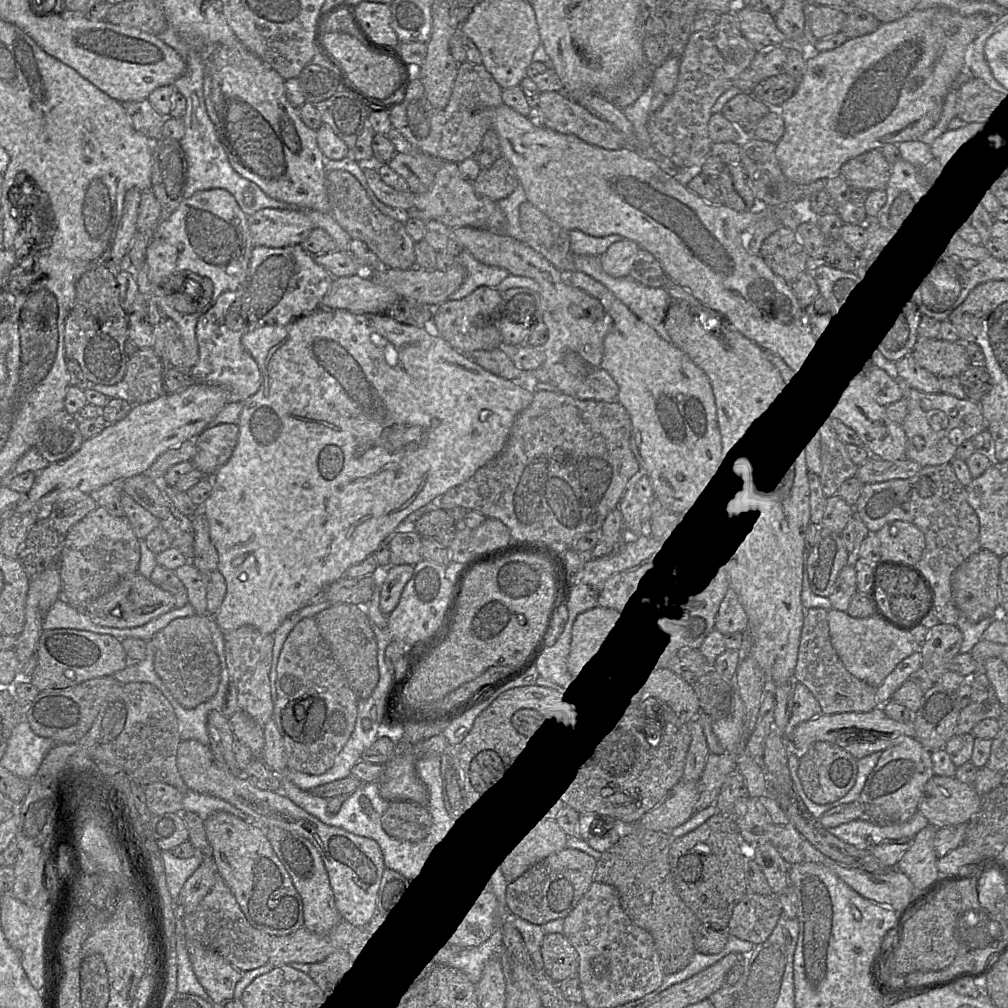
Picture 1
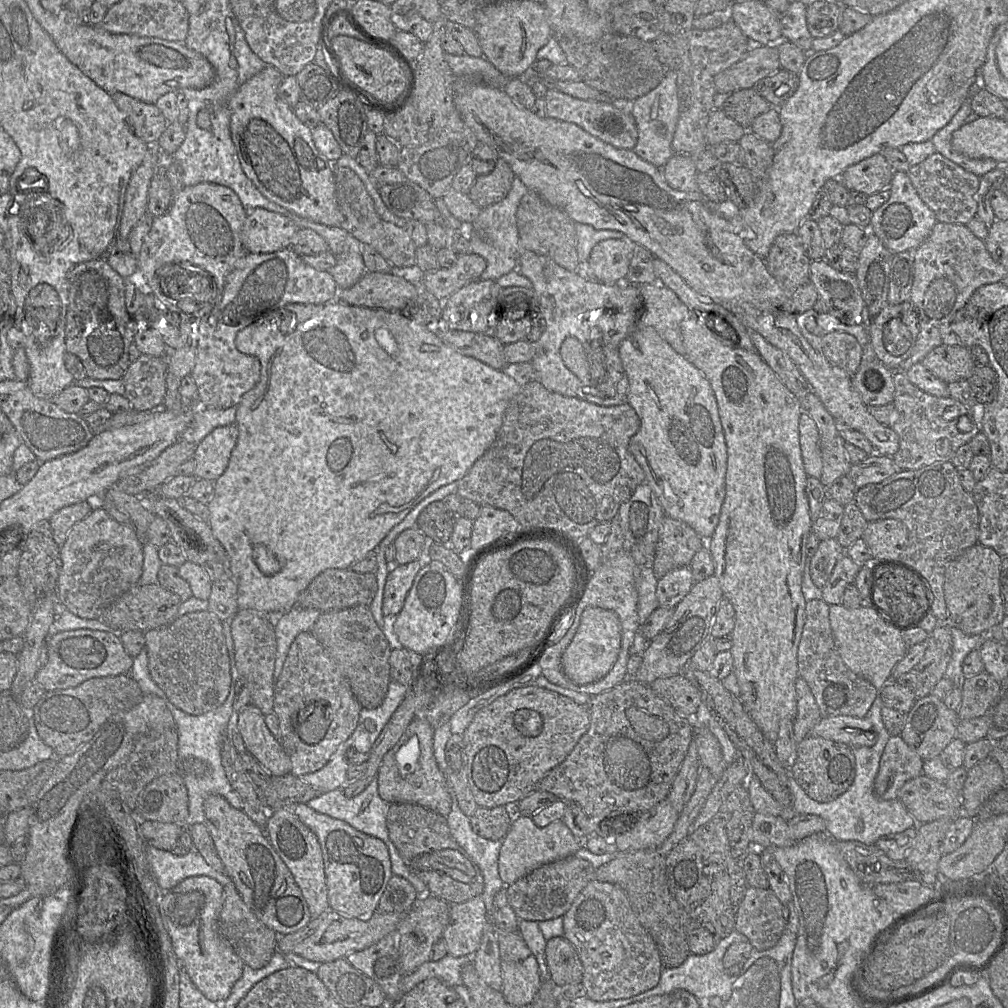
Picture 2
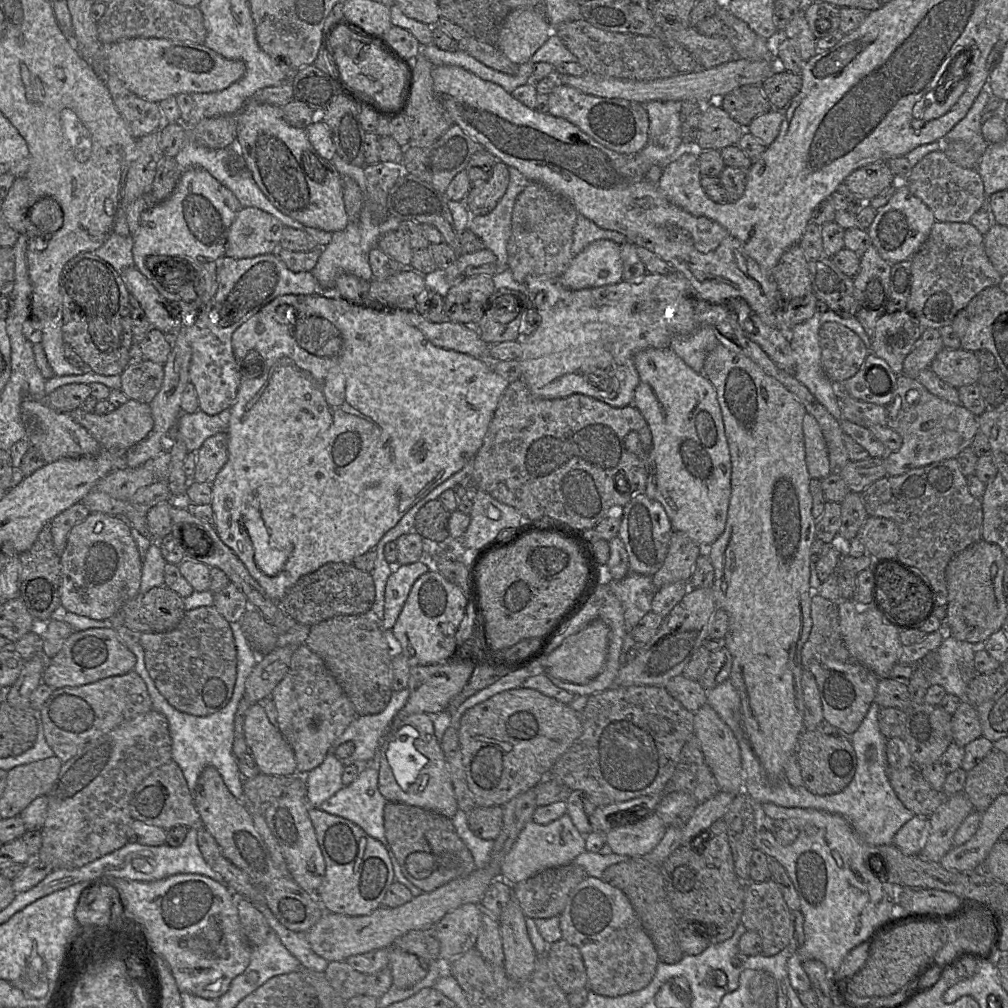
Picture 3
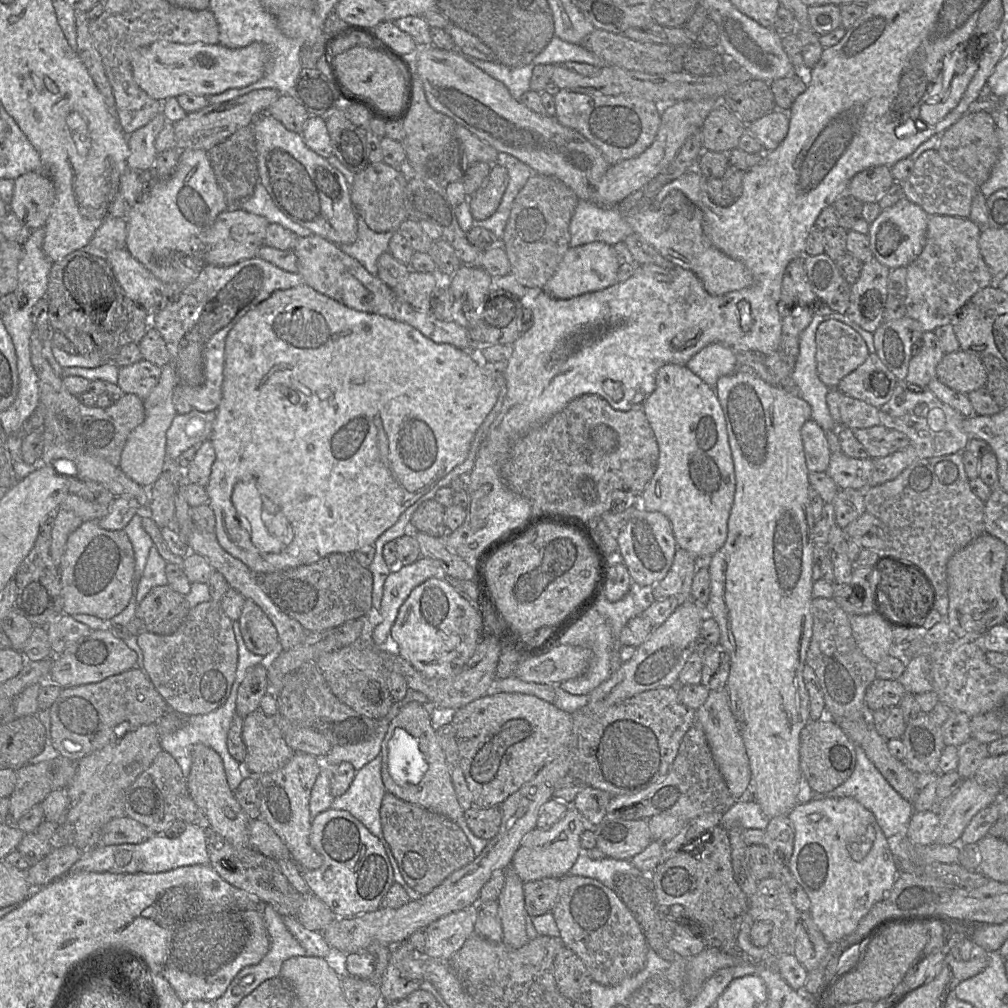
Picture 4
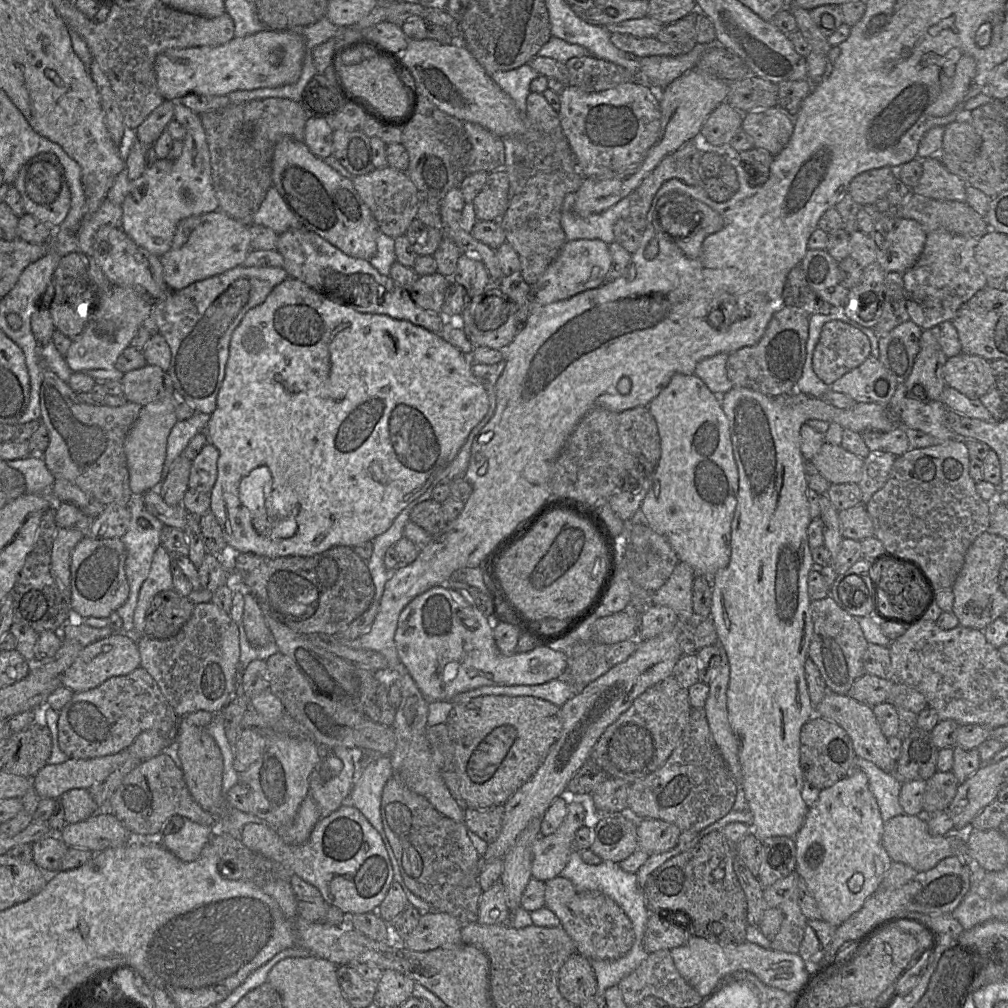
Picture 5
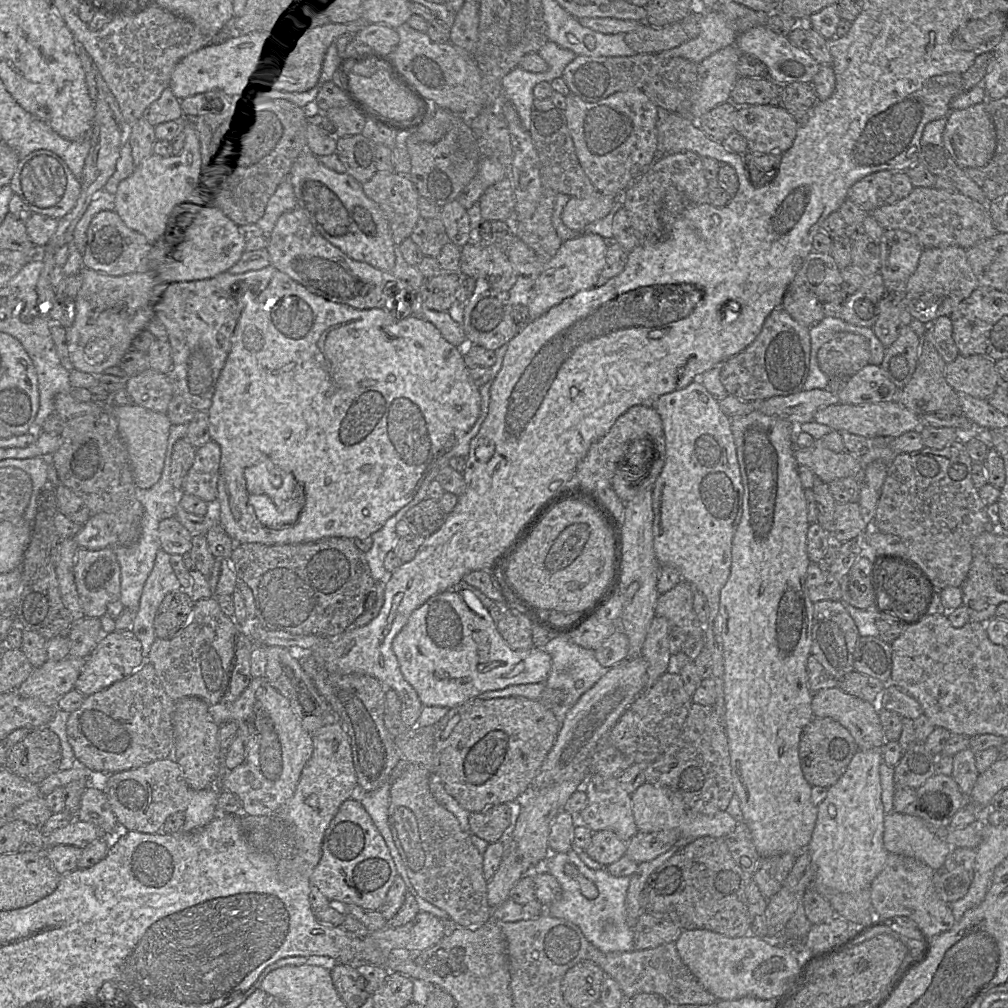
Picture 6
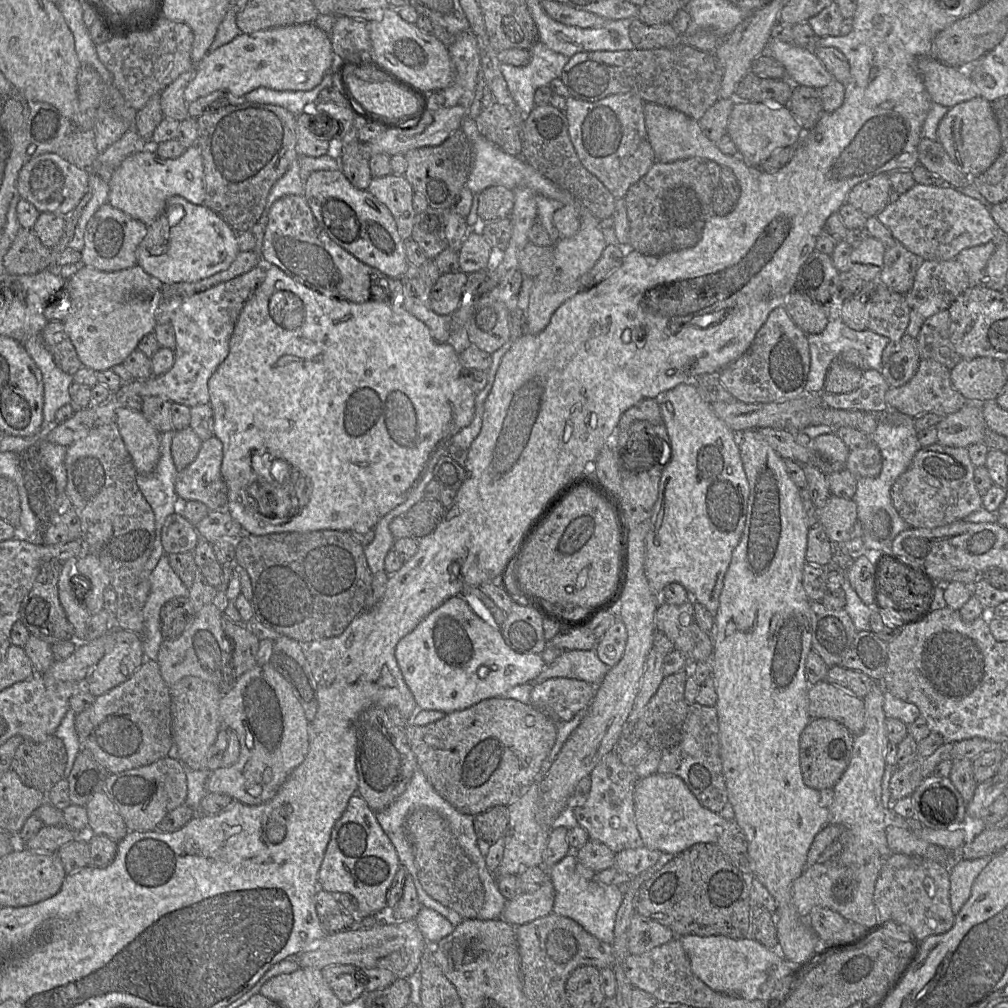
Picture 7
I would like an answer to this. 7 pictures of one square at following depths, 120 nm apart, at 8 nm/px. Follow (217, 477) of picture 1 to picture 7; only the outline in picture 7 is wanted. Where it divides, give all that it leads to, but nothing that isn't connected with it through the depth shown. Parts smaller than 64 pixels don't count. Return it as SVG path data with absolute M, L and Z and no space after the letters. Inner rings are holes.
M266 265L266 277L265 277L265 279L264 279L264 281L263 281L263 282L262 282L262 283L261 283L261 284L260 284L260 285L259 285L259 286L258 286L258 287L257 287L257 289L256 289L256 290L255 290L255 291L254 291L254 293L253 293L253 294L252 294L252 296L251 296L251 297L250 297L250 298L249 298L249 299L248 299L248 301L247 301L247 302L246 302L246 303L245 303L245 305L244 305L244 307L243 307L243 309L242 309L242 311L241 311L241 313L240 313L240 315L239 315L239 317L238 317L238 319L237 319L237 322L236 322L236 324L235 324L235 327L234 327L234 331L233 331L233 333L232 333L232 336L231 336L231 338L230 338L230 342L229 342L229 353L228 353L228 355L227 355L227 357L226 357L226 358L225 358L225 360L224 360L224 361L223 361L223 362L222 362L222 363L221 363L221 364L220 364L220 365L219 365L219 366L218 366L218 367L217 367L217 369L216 369L216 370L215 370L215 371L214 371L214 373L213 373L213 374L212 374L212 376L211 376L211 377L210 377L210 379L209 379L209 382L208 382L208 387L209 387L209 404L210 404L210 406L211 406L211 407L212 407L212 410L213 410L213 416L214 416L214 436L216 436L216 437L217 437L217 438L218 438L218 439L219 439L219 440L221 440L221 442L222 442L222 444L223 444L223 459L222 459L222 464L221 464L221 475L222 475L222 477L223 477L223 479L224 479L224 481L225 481L225 483L226 483L226 486L227 486L227 490L228 490L228 504L227 504L227 508L226 508L226 510L227 510L227 511L228 511L228 512L229 512L229 513L230 513L230 515L231 515L231 516L232 516L232 518L233 518L233 519L234 519L234 520L235 520L235 521L237 521L237 522L238 522L238 523L239 523L239 524L240 524L240 525L241 525L241 527L242 527L242 529L243 529L243 532L244 532L244 533L245 533L245 534L249 534L249 535L256 535L256 536L263 536L263 535L268 535L268 534L276 534L276 533L287 533L287 532L299 532L299 533L305 533L305 532L312 532L312 531L320 531L320 530L336 530L336 531L347 531L347 532L349 532L349 531L352 531L352 530L354 530L354 529L355 529L355 528L371 528L371 529L373 529L373 528L374 528L374 527L375 527L375 526L376 526L376 524L377 524L377 523L378 523L378 521L379 521L379 520L380 520L380 519L381 519L381 518L382 518L382 517L383 517L383 516L385 516L385 515L386 515L386 514L387 514L387 513L389 513L389 512L390 512L390 511L391 511L391 510L393 510L393 509L394 509L394 508L395 508L395 507L396 507L396 506L398 506L398 505L400 505L400 504L402 504L402 503L403 503L403 502L404 502L404 501L406 501L406 499L407 499L407 498L408 498L408 496L409 496L409 494L410 494L410 493L411 493L411 491L412 491L412 490L413 490L413 488L414 488L414 487L415 487L415 486L416 486L416 485L417 485L417 483L418 483L418 482L419 482L419 481L420 481L420 480L421 480L421 478L422 478L422 477L423 477L423 475L424 475L424 473L425 473L425 470L426 470L426 467L427 467L427 464L428 464L428 462L429 462L429 460L430 460L430 459L431 459L431 457L432 457L432 455L433 455L433 454L434 454L434 452L435 452L435 451L436 451L436 450L437 450L437 449L438 449L438 448L439 448L439 447L440 447L440 446L447 446L447 452L448 452L448 443L450 443L450 441L451 441L451 439L452 439L452 437L453 437L453 436L454 436L454 435L455 435L455 434L457 434L457 433L458 433L458 432L459 432L459 431L460 431L460 430L461 430L461 429L462 429L462 428L464 428L464 427L466 427L466 426L468 426L468 425L469 425L469 424L470 424L470 423L471 423L471 421L472 421L472 419L473 419L473 416L474 416L474 412L475 412L475 394L474 394L474 392L473 392L473 391L472 391L472 390L471 390L471 389L470 389L470 388L469 388L469 387L468 387L468 386L467 386L467 385L466 385L466 384L465 384L465 383L464 383L464 382L463 382L463 381L462 381L462 380L461 380L461 379L460 379L460 372L461 372L461 370L462 370L462 368L463 368L463 367L462 367L462 366L461 366L461 363L460 363L460 358L459 358L459 355L458 355L458 353L457 353L457 352L456 352L456 350L455 350L455 349L454 349L454 347L453 347L453 346L452 346L452 345L451 345L451 344L450 344L450 343L439 343L439 342L437 342L437 341L435 341L435 340L434 340L434 339L433 339L433 337L432 337L432 336L431 336L431 333L430 333L430 330L429 330L429 328L428 328L428 327L427 327L427 326L426 326L426 325L425 325L425 324L424 324L424 323L423 323L423 322L421 322L421 321L420 321L420 320L418 320L418 319L417 319L417 318L415 318L415 317L414 317L414 316L413 316L413 315L411 315L411 314L410 314L410 313L408 313L408 312L407 312L407 311L406 311L406 309L405 309L405 308L404 308L404 307L403 307L403 306L401 306L401 305L394 305L394 304L392 304L392 303L390 303L390 302L384 302L384 301L368 301L368 302L365 302L365 303L362 303L362 304L357 304L357 303L352 303L352 302L349 302L349 301L344 301L344 300L338 300L338 299L335 299L335 298L331 298L331 297L328 297L328 296L325 296L325 295L323 295L323 294L321 294L321 293L319 293L319 292L316 292L316 291L314 291L314 290L311 290L311 289L309 289L309 288L308 288L308 287L306 287L306 286L304 286L304 285L302 285L302 284L300 284L300 283L297 283L297 282L295 282L295 281L294 281L294 280L293 280L293 279L292 279L292 278L290 278L290 277L289 277L289 276L288 276L288 275L286 275L286 274L285 274L285 273L284 273L284 272L283 272L283 271L282 271L282 270L281 270L281 269L280 269L280 268L278 268L278 267L276 267L276 266L274 266L274 265ZM256 453L261 453L261 454L264 454L264 453L269 453L269 454L271 454L271 455L272 455L272 456L275 456L275 457L282 457L282 458L283 458L283 459L284 459L284 460L286 460L286 461L287 461L287 462L288 462L288 463L289 463L289 464L290 464L290 465L291 465L291 466L292 466L292 467L294 467L294 468L295 468L295 469L297 469L297 470L298 470L298 471L299 471L299 472L300 472L300 473L302 473L302 474L304 474L304 475L306 475L306 476L307 476L307 477L309 477L309 478L310 478L310 479L311 479L311 481L312 481L312 487L311 487L311 488L313 488L313 491L312 491L312 493L311 493L311 496L310 496L310 499L309 499L309 502L308 502L308 504L307 504L307 505L306 505L306 506L305 506L305 507L304 507L304 508L303 508L303 509L302 509L302 510L301 510L301 511L300 511L300 513L298 513L298 514L297 514L297 515L295 515L295 516L293 516L293 517L291 517L291 518L287 518L287 517L284 517L284 518L269 518L269 517L266 517L266 516L264 516L264 515L262 515L262 514L260 514L260 513L259 513L259 512L258 512L258 510L259 510L259 509L258 509L258 504L257 504L257 503L256 503L256 501L257 501L257 500L262 500L262 502L263 502L263 503L264 503L264 502L266 502L266 498L268 498L268 496L267 496L267 492L266 492L266 491L264 491L264 490L262 490L262 488L263 488L263 485L262 485L262 484L260 484L260 483L256 483L256 482L262 482L262 479L261 479L261 478L260 478L260 477L259 477L259 476L258 476L258 475L257 475L257 474L256 474L256 473L255 473L255 472L254 472L254 471L253 471L253 469L252 469L252 467L251 467L251 459L252 459L252 457L253 457L253 455L254 455L254 454L256 454Z

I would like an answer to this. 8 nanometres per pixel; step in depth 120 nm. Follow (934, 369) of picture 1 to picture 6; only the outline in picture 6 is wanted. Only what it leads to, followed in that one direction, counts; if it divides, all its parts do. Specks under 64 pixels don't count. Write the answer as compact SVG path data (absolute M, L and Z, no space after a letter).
M959 355L945 368L949 385L958 393L989 399L1002 384L995 362L983 355Z

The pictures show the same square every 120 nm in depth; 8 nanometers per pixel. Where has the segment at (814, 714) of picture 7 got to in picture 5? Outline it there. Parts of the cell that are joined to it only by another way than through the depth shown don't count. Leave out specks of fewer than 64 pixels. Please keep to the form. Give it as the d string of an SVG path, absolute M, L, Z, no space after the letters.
M827 691L814 710L815 715L834 721L847 732L857 756L873 762L887 773L895 773L896 761L890 756L888 739L882 733L871 706L858 702L849 695Z

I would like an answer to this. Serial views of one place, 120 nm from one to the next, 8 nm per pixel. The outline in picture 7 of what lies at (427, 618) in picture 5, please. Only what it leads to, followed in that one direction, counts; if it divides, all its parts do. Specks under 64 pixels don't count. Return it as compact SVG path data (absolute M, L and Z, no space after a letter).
M454 596L427 615L417 627L396 645L395 657L403 679L412 692L418 710L449 714L465 710L479 702L500 697L517 685L533 682L545 667L538 654L518 654L504 641L500 627L491 627L470 607L465 597Z

